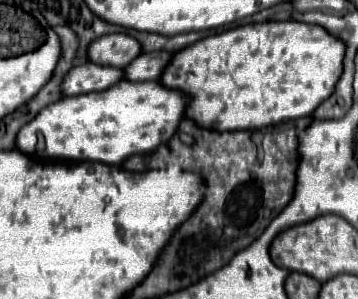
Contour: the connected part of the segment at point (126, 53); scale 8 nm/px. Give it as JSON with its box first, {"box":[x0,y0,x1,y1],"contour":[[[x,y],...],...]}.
{"box":[88,34,142,68],"contour":[[[108,34],[94,40],[88,48],[88,58],[94,64],[126,68],[142,54],[142,44],[128,34]]]}

